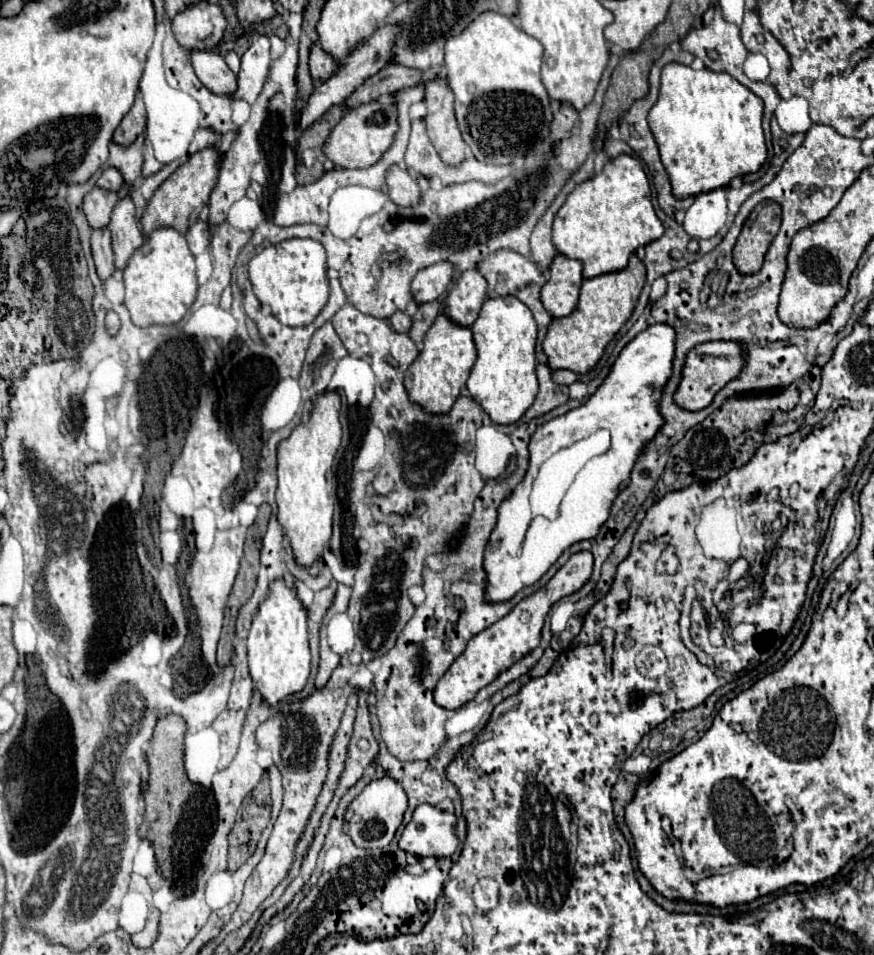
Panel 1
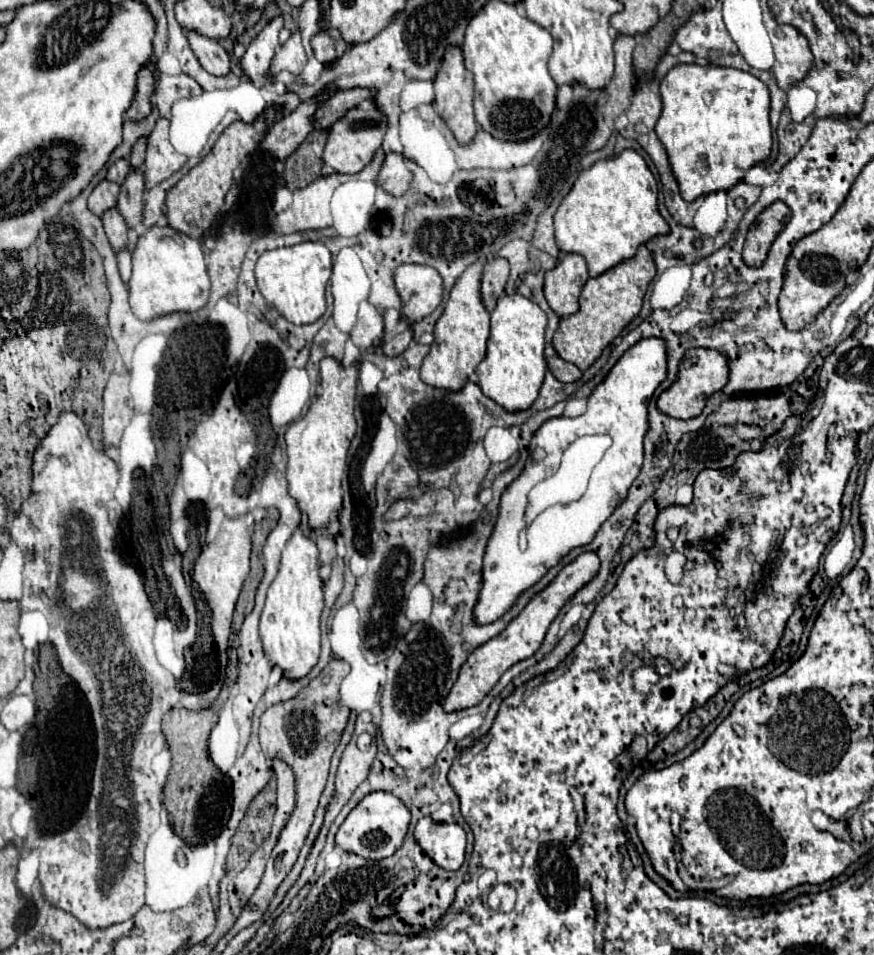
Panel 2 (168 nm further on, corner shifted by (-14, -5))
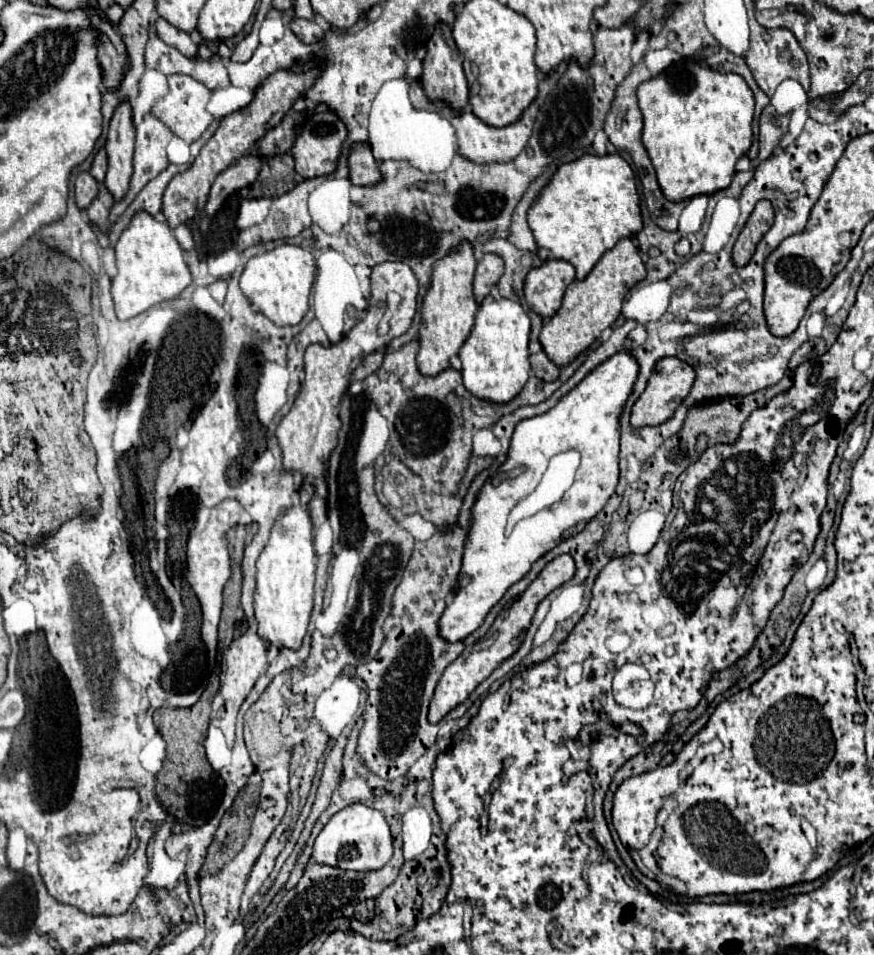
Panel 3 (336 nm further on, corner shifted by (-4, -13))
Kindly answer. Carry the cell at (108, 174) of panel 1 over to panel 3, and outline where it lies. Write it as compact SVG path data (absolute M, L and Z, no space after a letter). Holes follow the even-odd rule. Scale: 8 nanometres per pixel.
M99 150L99 152L95 154L95 160L93 160L91 176L93 176L93 178L97 178L97 182L99 182L99 184L103 184L105 174L107 174L107 154L105 154L105 150Z

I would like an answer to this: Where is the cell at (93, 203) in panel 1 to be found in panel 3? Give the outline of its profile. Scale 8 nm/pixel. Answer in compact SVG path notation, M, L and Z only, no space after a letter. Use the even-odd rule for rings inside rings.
M81 172L75 180L75 198L77 198L77 206L81 210L85 210L99 194L99 182L87 174L87 172Z

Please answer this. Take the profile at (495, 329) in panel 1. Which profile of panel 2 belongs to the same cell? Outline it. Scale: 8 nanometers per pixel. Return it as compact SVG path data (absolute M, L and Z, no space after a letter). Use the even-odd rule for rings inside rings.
M503 294L497 300L495 310L491 312L491 332L487 340L487 352L481 364L477 366L477 384L481 386L483 394L501 404L505 410L525 410L533 404L539 394L539 388L545 378L545 326L547 316L545 312L523 298L521 294Z

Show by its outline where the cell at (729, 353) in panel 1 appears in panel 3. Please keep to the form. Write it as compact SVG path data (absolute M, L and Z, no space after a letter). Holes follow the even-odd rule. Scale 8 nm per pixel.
M679 358L659 360L655 370L653 370L653 376L651 376L647 388L645 388L645 392L639 396L639 400L633 406L631 424L637 426L637 428L639 426L659 426L665 420L669 420L675 414L675 410L679 408L679 404L689 396L695 378L697 378L697 374L687 362L683 362Z

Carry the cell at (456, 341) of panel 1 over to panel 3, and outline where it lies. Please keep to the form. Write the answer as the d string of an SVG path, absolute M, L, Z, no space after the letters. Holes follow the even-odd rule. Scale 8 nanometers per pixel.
M465 242L465 246L457 250L457 254L449 254L445 262L437 262L437 266L433 268L433 282L423 298L423 322L419 328L421 350L417 354L417 368L423 376L437 376L443 370L451 368L451 358L459 354L461 346L473 330L477 314L477 302L473 298L475 268L477 260L469 242Z

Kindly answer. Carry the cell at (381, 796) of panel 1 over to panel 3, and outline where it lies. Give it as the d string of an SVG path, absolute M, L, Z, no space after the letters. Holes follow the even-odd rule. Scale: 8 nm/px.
M355 802L339 810L321 830L313 846L313 858L319 864L337 866L345 870L359 870L359 872L383 868L391 856L393 856L393 838L385 816L379 810L369 808L361 802Z

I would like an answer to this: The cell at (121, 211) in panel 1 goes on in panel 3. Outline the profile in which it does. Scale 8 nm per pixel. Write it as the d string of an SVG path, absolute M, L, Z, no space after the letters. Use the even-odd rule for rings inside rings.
M121 104L115 110L115 116L109 124L107 134L107 156L109 170L103 186L111 192L115 202L123 200L129 190L129 182L133 176L133 144L135 144L135 126L131 120L131 106Z

